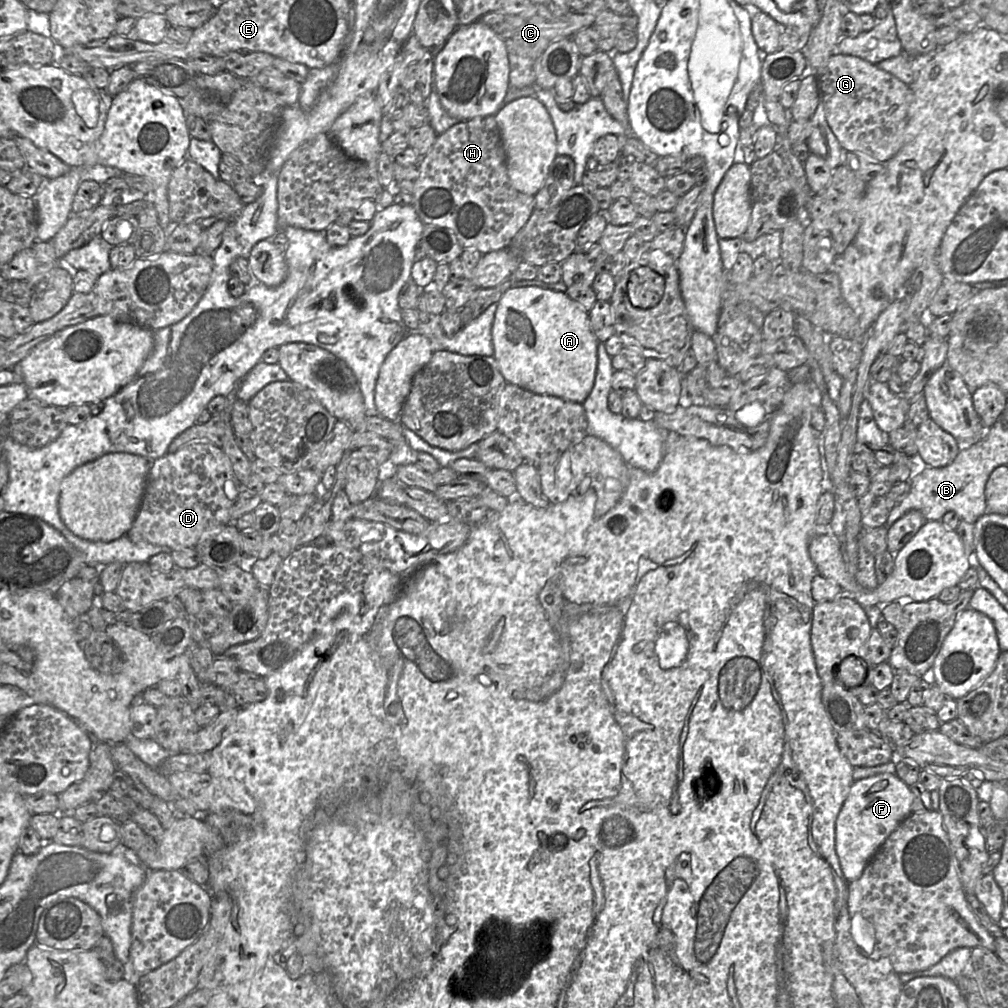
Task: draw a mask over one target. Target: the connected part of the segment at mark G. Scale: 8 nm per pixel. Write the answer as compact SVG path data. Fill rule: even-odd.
M840 53L832 54L827 63L815 71L815 76L827 123L845 151L863 153L880 163L897 154L903 144L912 102L908 85L875 64Z

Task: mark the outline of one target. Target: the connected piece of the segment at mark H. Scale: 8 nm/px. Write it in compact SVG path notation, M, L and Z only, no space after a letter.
M494 115L459 121L438 135L432 148L421 158L418 168L419 176L412 192L412 205L418 217L424 225L452 231L464 249L476 249L481 254L506 249L535 209L534 196L521 193L511 185Z

